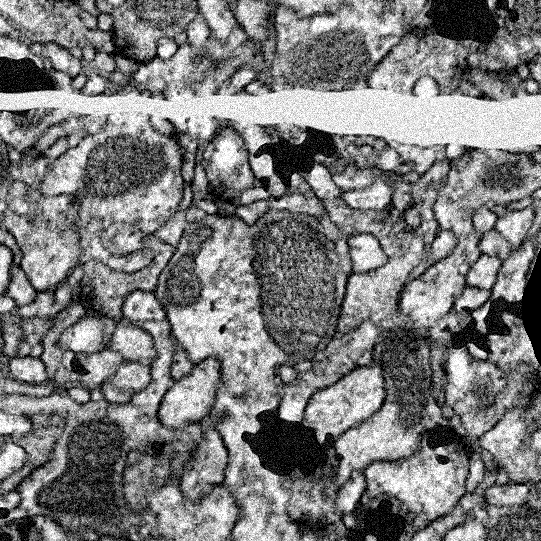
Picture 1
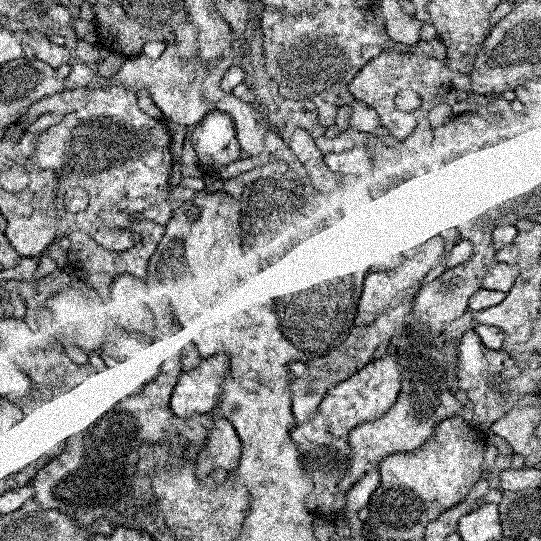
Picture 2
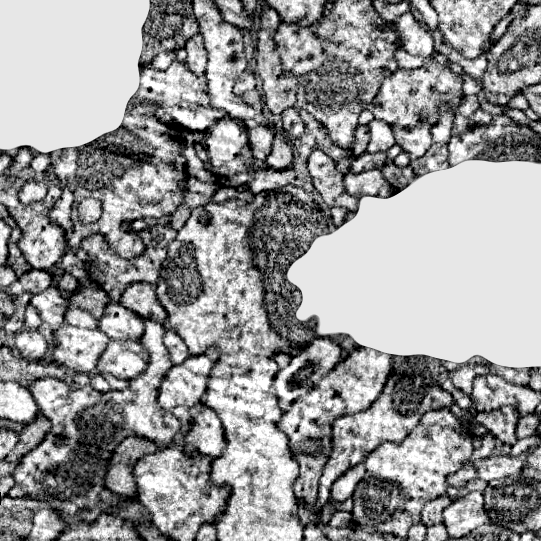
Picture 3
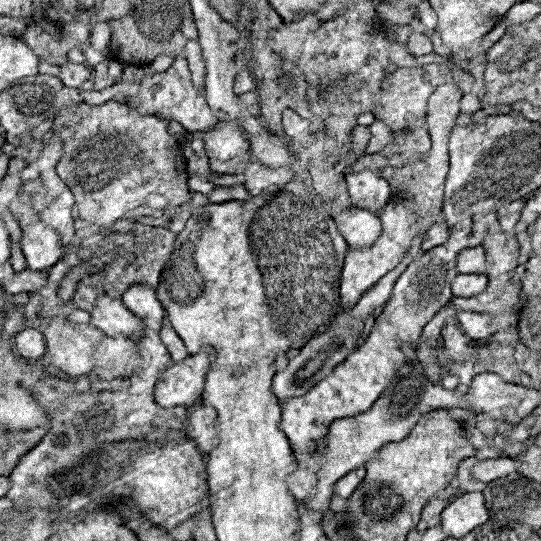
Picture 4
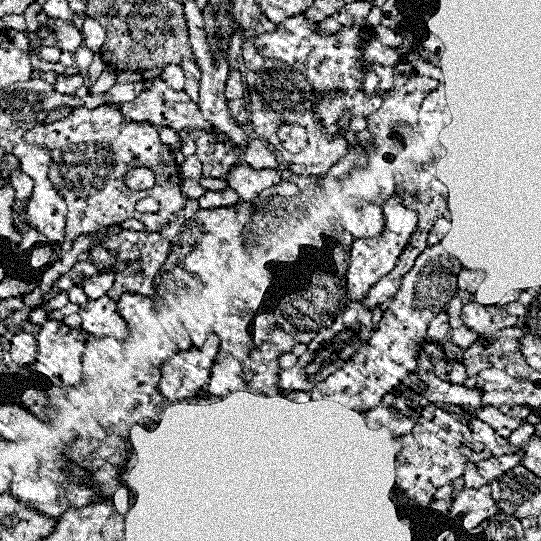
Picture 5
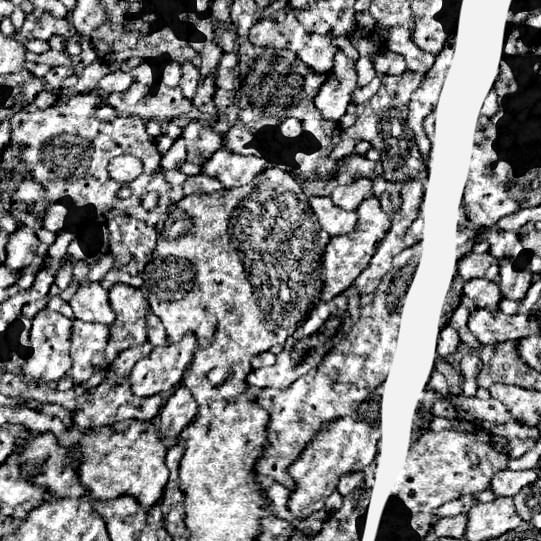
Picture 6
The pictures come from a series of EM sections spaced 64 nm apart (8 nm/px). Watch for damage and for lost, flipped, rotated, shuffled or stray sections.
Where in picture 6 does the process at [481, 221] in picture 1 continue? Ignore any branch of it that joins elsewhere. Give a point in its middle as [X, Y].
[504, 244]

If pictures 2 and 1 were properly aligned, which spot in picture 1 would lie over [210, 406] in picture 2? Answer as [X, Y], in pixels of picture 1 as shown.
[199, 414]

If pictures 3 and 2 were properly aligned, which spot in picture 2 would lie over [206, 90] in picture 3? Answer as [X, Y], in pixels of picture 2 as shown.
[195, 86]

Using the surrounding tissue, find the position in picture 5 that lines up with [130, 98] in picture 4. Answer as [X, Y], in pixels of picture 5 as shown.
[123, 103]

